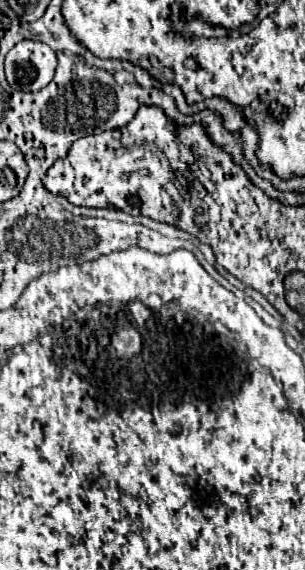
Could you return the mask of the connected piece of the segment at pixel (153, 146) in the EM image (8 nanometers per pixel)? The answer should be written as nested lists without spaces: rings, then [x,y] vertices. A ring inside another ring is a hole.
[[[111,132],[97,136],[85,136],[73,142],[67,158],[57,160],[45,174],[43,184],[51,194],[65,196],[75,206],[89,208],[117,208],[127,214],[149,216],[157,222],[177,224],[177,208],[167,204],[173,202],[167,194],[167,186],[173,184],[177,170],[181,168],[177,156],[175,136],[157,136],[155,140],[111,140]]]

